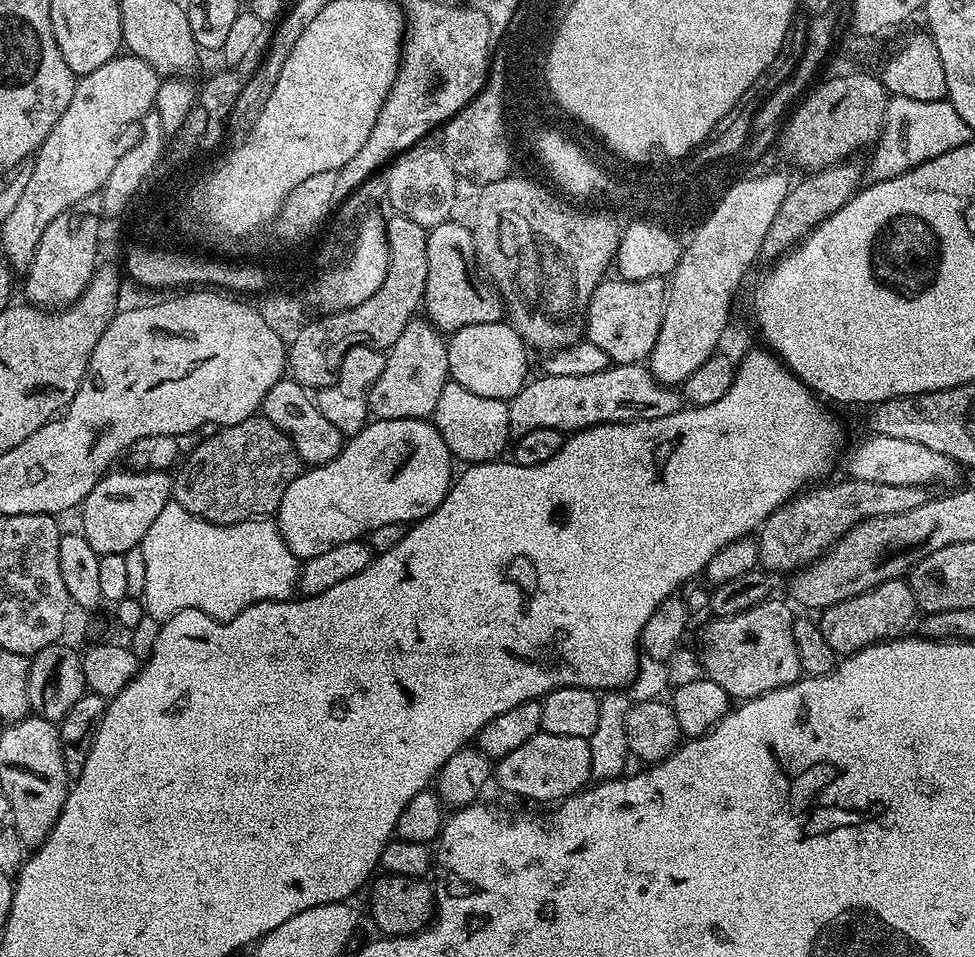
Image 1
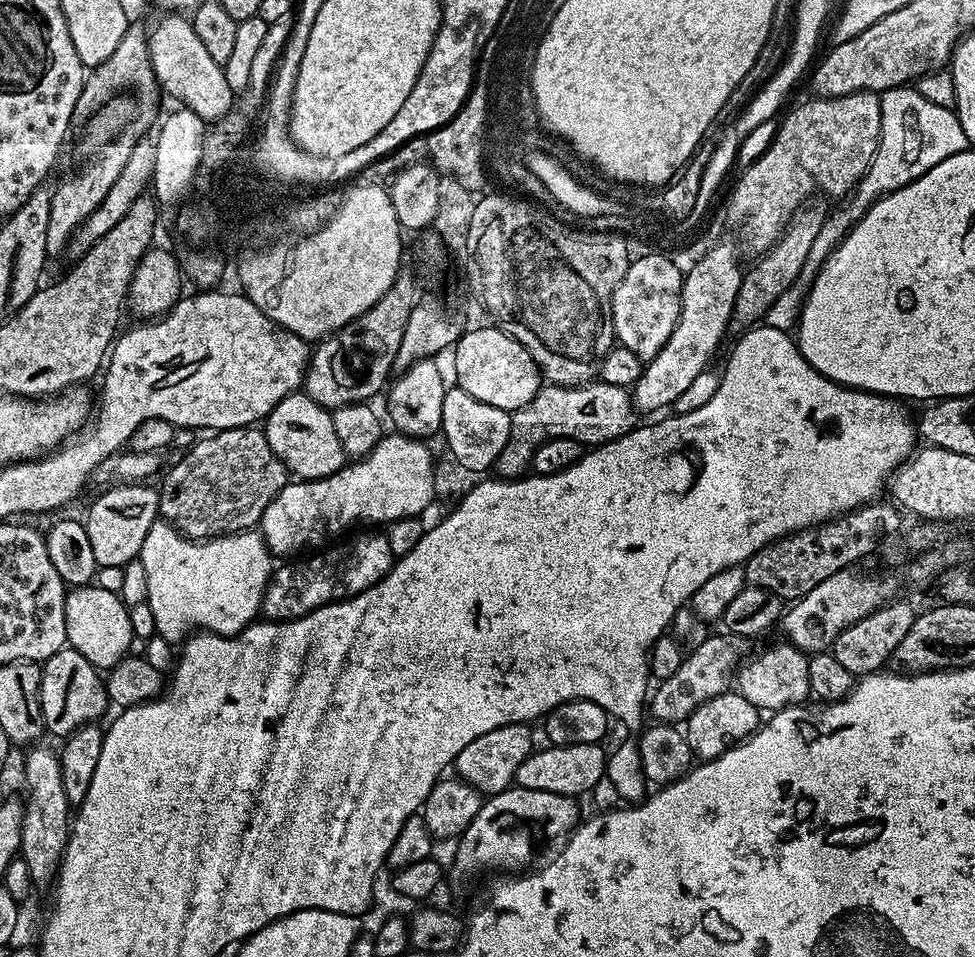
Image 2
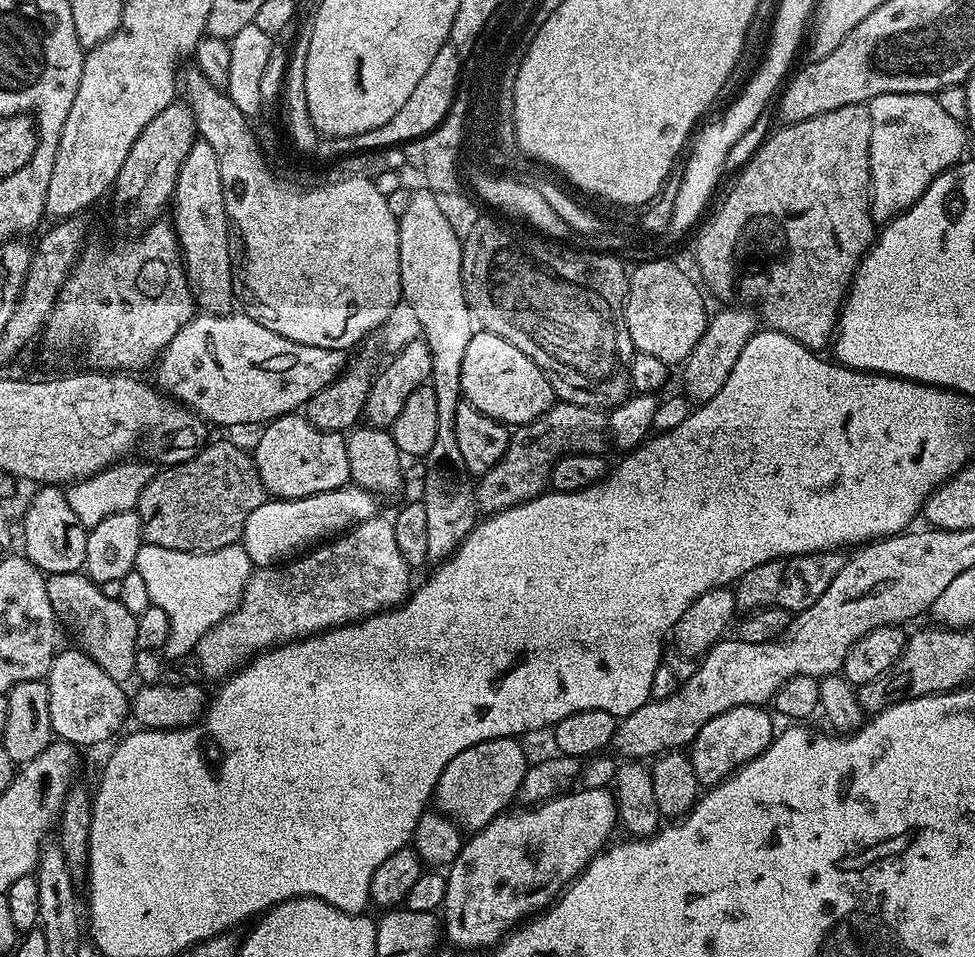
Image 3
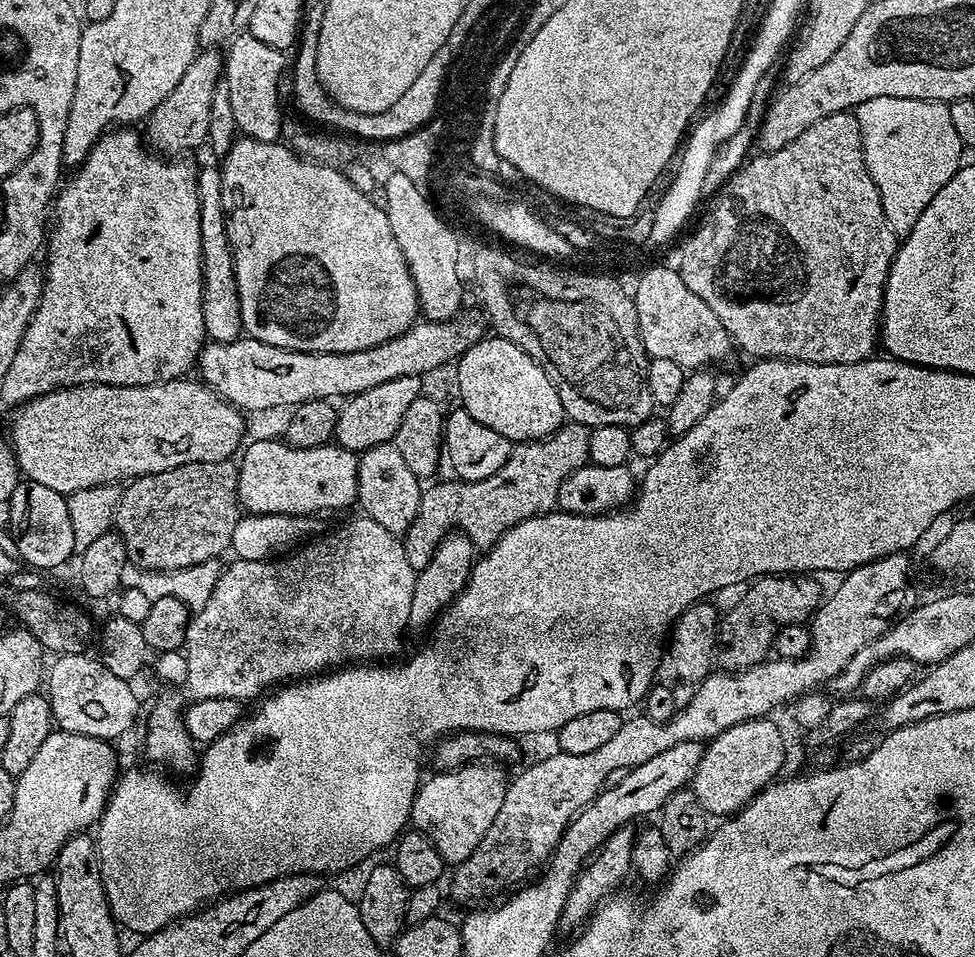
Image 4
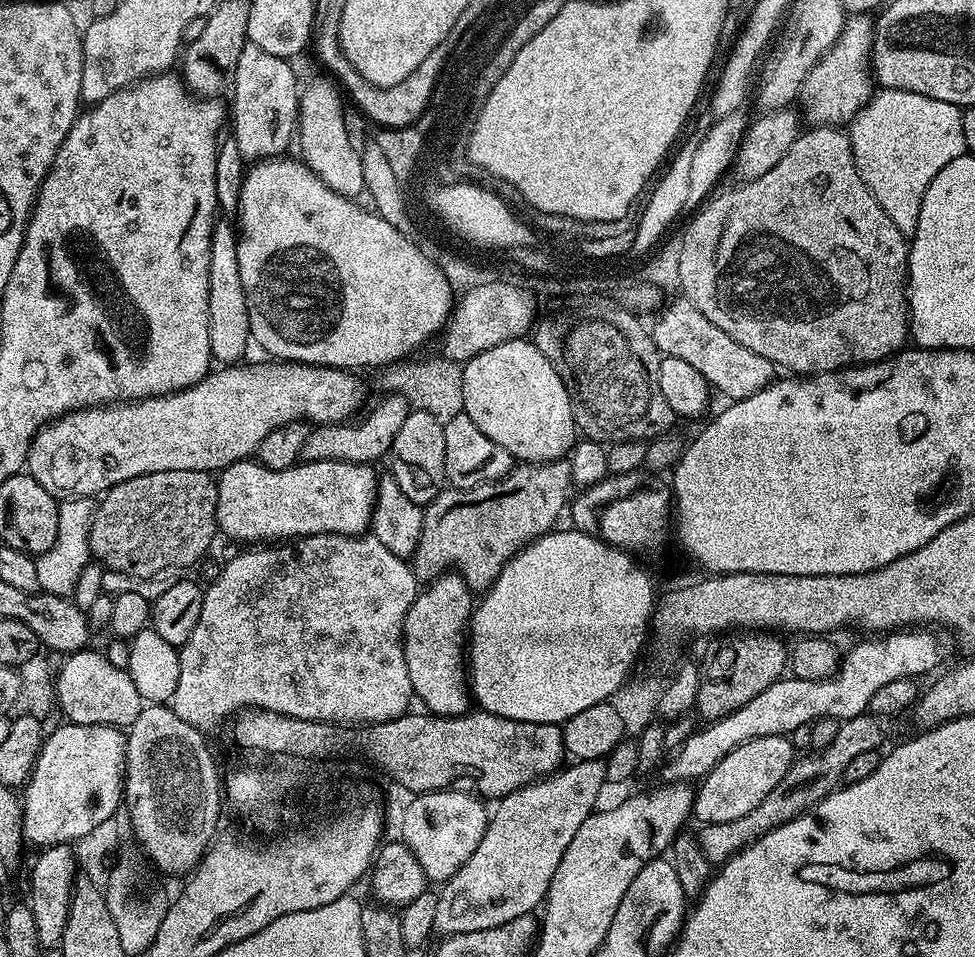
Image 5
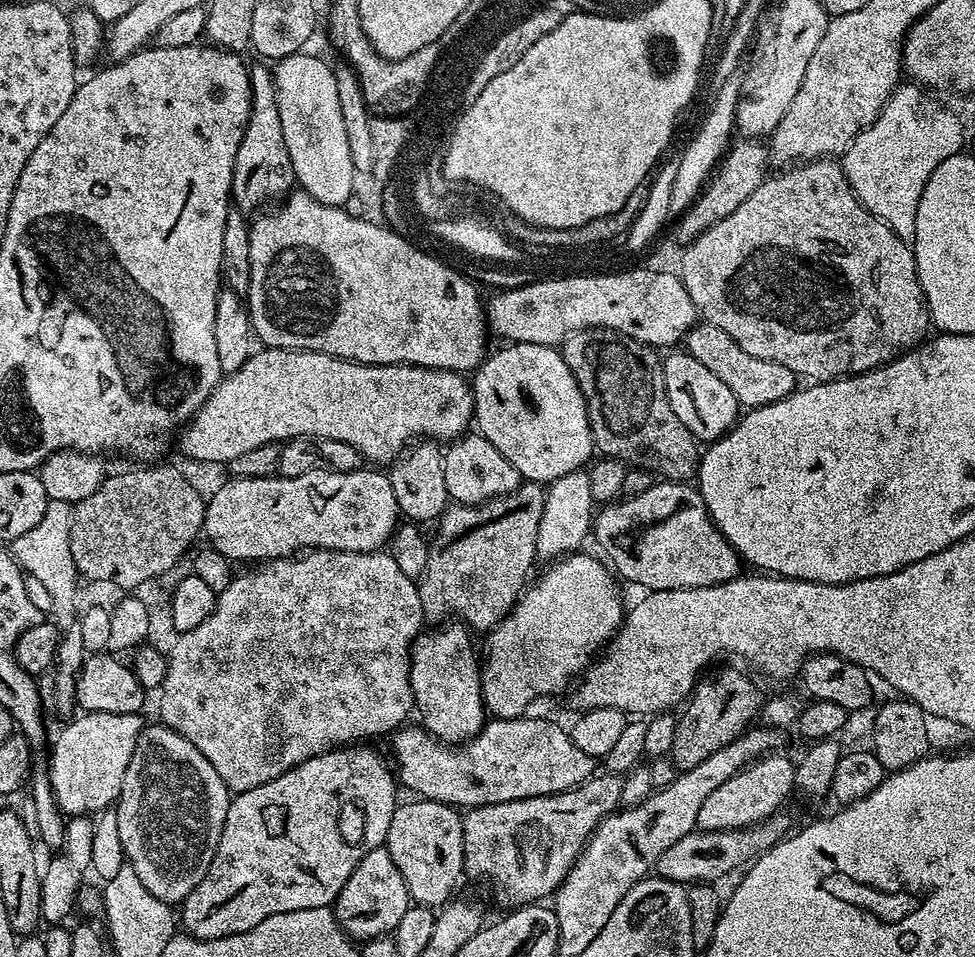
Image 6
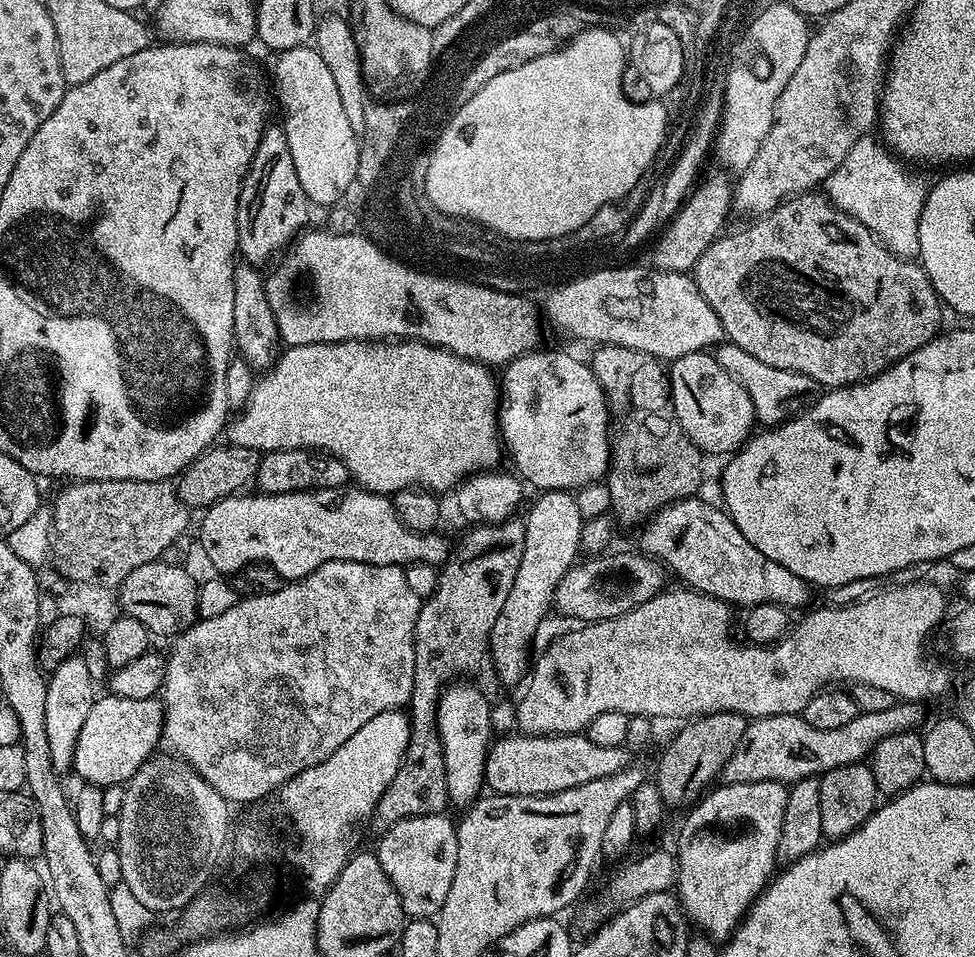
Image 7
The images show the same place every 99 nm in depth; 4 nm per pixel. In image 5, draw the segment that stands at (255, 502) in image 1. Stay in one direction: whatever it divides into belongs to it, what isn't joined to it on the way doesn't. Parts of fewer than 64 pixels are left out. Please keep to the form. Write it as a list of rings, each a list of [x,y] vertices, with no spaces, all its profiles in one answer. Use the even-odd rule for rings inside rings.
[[[162,470],[115,484],[96,504],[96,513],[90,526],[92,556],[105,569],[136,576],[142,582],[148,582],[151,576],[156,576],[167,568],[188,568],[191,564],[198,563],[207,554],[212,539],[218,536],[216,486],[213,473],[198,470]]]

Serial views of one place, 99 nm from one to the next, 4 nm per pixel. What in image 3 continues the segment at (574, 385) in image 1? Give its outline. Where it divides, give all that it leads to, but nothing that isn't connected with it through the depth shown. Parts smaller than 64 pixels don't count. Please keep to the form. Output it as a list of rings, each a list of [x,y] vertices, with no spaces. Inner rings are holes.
[[[553,403],[538,418],[521,424],[509,435],[508,449],[502,458],[475,481],[477,505],[485,513],[501,512],[515,504],[525,504],[549,487],[552,468],[561,456],[570,452],[600,454],[609,443],[606,416],[601,409],[577,404]]]

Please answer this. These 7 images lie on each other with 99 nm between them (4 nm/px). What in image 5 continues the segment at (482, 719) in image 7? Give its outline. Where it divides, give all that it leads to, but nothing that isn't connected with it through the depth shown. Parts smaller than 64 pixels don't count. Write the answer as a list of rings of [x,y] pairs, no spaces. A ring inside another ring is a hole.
[[[449,570],[438,579],[421,589],[406,614],[403,623],[403,657],[410,677],[413,695],[422,700],[431,715],[461,716],[469,711],[471,705],[470,689],[467,683],[466,647],[467,635],[471,627],[474,594],[468,583],[458,572]]]

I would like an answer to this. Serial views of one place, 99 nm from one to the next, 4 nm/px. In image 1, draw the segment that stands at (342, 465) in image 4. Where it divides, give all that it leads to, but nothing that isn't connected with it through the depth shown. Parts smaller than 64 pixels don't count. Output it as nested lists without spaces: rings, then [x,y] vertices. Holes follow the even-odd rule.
[[[285,378],[270,386],[270,392],[264,399],[262,414],[267,420],[274,422],[274,426],[288,434],[305,465],[315,466],[330,462],[344,449],[344,433],[338,431],[330,418],[323,416],[322,410],[318,410],[313,393],[294,379]]]

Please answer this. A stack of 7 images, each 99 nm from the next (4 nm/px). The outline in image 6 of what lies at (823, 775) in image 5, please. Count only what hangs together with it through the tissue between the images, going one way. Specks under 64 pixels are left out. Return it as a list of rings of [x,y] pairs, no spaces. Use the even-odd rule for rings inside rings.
[[[785,810],[770,814],[748,828],[727,828],[726,830],[694,830],[686,838],[678,838],[662,858],[658,858],[655,871],[663,880],[691,886],[697,882],[717,882],[731,872],[747,869],[753,860],[764,856],[775,844],[780,843],[793,831],[792,816]]]

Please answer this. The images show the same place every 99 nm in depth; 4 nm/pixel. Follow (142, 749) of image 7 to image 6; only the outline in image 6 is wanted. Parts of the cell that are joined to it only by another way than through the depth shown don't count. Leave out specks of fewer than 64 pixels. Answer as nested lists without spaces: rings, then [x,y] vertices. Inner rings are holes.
[[[84,712],[61,730],[54,748],[54,760],[50,763],[52,789],[61,812],[69,817],[87,816],[115,805],[120,798],[126,766],[130,766],[140,733],[146,727],[140,718],[135,712]]]

